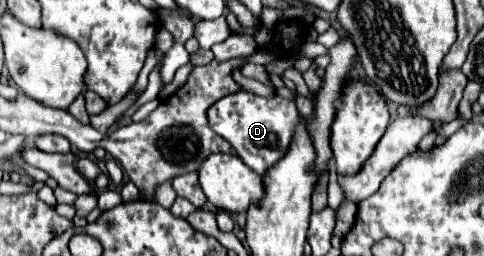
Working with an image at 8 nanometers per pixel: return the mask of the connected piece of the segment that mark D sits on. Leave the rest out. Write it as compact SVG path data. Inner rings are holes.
M245 90L227 94L209 108L207 116L211 130L223 136L237 152L237 156L243 160L243 164L247 164L259 176L263 176L269 166L273 166L281 156L285 156L291 136L295 132L295 124L299 122L295 102L279 96L277 92L269 98Z

